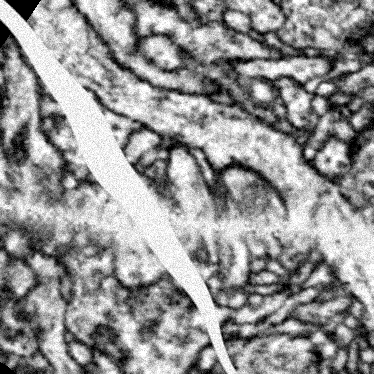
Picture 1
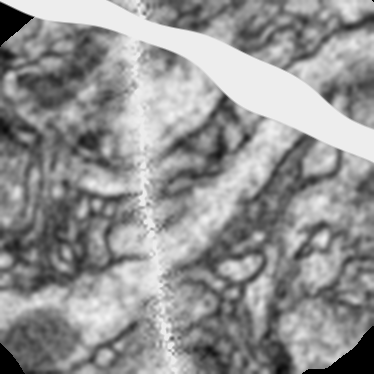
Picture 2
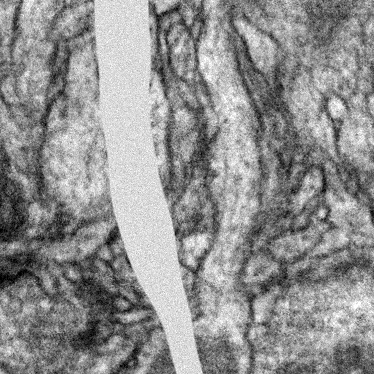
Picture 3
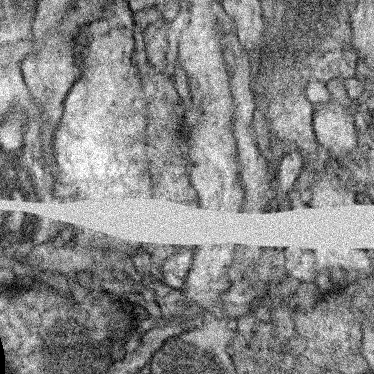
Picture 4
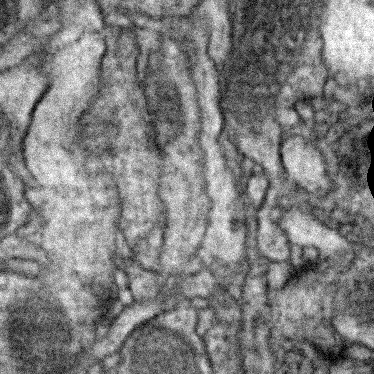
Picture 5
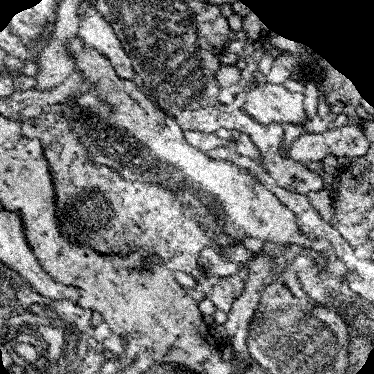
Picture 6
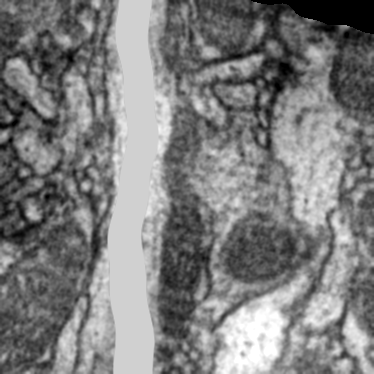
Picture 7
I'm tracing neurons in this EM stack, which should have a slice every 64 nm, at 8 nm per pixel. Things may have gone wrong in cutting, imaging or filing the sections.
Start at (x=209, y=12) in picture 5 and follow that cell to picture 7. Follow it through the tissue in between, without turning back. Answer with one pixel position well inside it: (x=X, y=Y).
(x=53, y=373)

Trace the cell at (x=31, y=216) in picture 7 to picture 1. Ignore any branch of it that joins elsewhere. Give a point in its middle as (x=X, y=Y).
(x=241, y=23)

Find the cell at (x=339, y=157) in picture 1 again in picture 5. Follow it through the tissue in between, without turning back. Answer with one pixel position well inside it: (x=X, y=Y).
(x=203, y=285)

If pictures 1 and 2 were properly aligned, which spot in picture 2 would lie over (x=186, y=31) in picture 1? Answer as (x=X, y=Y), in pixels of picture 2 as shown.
(x=331, y=191)

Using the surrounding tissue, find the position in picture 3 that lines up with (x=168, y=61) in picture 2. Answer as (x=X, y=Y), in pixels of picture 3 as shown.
(x=61, y=113)

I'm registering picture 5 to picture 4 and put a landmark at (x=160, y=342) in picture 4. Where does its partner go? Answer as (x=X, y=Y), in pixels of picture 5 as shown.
(x=129, y=328)

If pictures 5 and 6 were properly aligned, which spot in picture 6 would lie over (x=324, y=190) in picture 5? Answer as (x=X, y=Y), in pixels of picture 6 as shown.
(x=298, y=104)

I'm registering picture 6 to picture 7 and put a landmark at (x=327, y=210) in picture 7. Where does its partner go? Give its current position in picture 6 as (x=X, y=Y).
(x=86, y=292)

